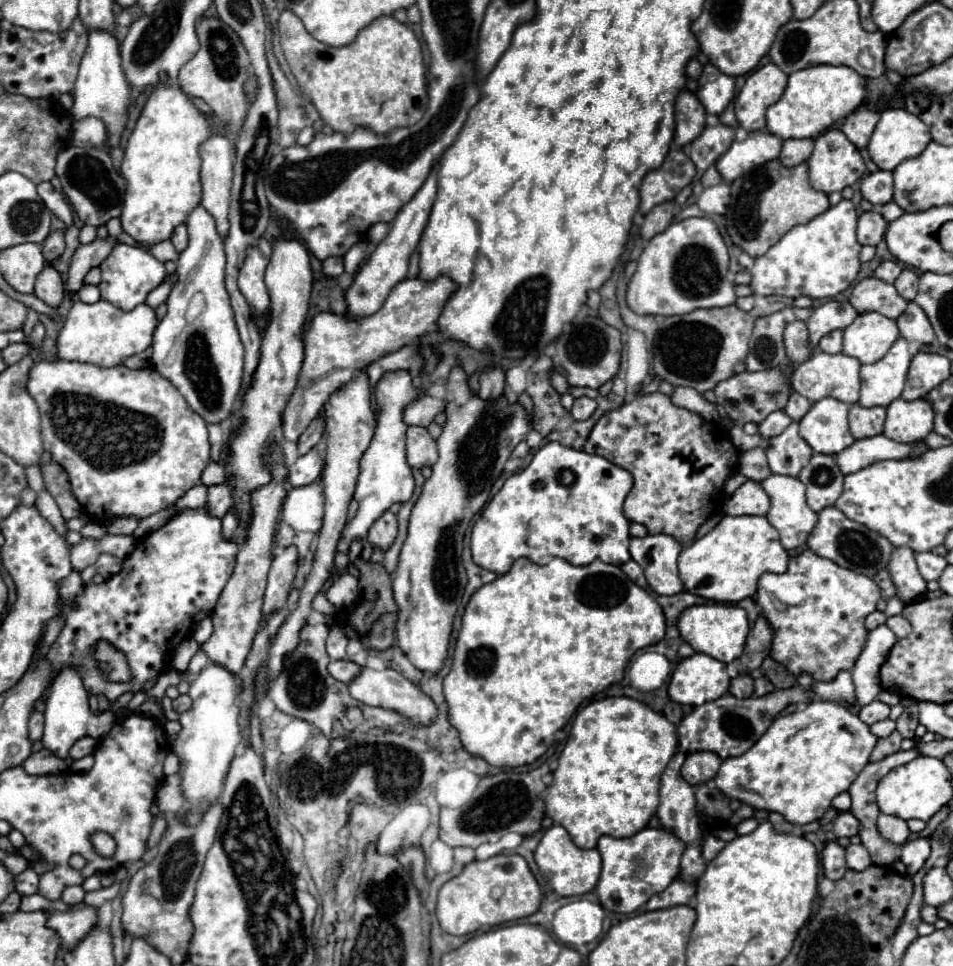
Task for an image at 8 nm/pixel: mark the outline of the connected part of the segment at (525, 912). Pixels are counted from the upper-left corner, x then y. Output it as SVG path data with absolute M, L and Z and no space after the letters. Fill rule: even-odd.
M495 855L487 861L469 863L461 875L441 887L437 919L443 931L467 935L483 927L495 927L533 915L539 909L541 897L541 887L521 855Z

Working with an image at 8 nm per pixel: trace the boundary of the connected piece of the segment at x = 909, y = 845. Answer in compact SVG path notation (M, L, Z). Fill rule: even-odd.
M913 839L903 845L903 855L901 861L907 865L909 875L915 875L931 855L931 843L929 839Z

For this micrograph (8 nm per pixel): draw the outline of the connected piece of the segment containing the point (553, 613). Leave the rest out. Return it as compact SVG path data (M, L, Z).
M559 557L547 565L517 559L509 573L477 589L465 607L453 667L443 681L449 723L459 731L463 747L473 757L481 757L493 767L529 765L549 749L553 735L565 727L585 699L623 679L635 651L655 645L663 637L661 605L627 579L621 567L603 561L575 567Z

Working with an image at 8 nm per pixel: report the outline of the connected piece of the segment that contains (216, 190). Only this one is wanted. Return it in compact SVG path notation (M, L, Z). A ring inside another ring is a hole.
M211 135L199 147L201 165L201 185L203 199L201 205L215 217L217 231L221 237L227 235L227 211L229 211L229 193L233 179L233 161L235 149L225 135Z

